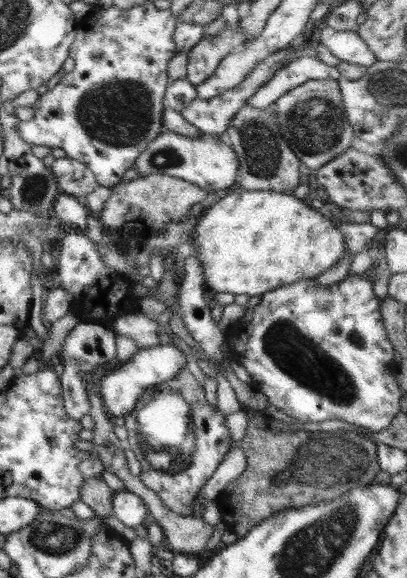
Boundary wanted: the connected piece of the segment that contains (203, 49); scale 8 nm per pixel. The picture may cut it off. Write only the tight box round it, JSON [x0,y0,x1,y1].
[186,21,246,84]

